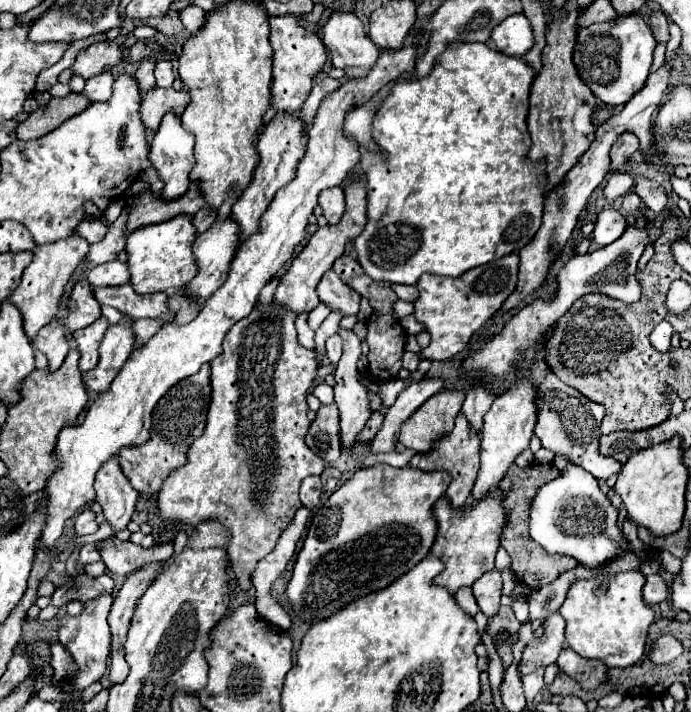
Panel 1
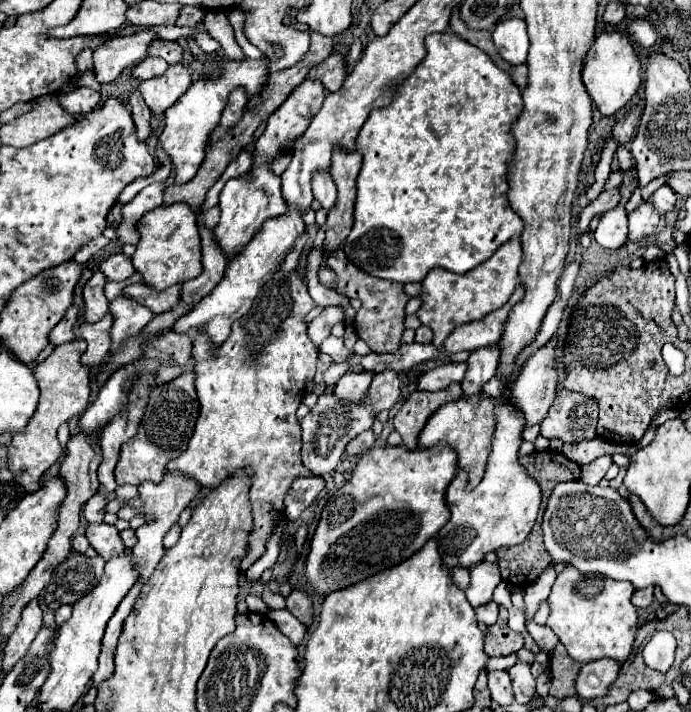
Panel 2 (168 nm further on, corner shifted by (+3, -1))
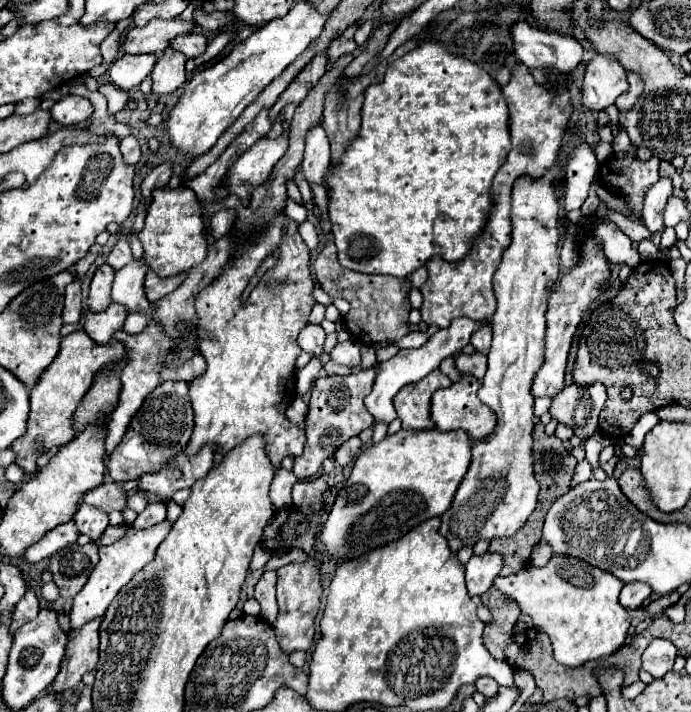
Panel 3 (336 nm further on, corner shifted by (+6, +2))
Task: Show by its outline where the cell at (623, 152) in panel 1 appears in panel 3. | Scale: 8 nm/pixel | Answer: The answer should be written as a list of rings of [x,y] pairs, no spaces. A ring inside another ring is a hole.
[[[628,72],[628,84],[630,84],[630,88],[616,100],[616,106],[618,106],[620,112],[632,108],[632,104],[634,104],[634,102],[640,98],[640,94],[642,94],[642,82],[640,82],[640,76],[638,76],[638,74]]]

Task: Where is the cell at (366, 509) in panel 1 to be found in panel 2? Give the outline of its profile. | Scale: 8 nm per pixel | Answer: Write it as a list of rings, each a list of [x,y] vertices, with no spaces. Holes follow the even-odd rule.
[[[439,443],[433,449],[415,451],[405,447],[373,447],[361,455],[351,479],[335,491],[323,507],[319,525],[311,539],[311,549],[305,559],[305,577],[317,595],[325,597],[403,563],[405,555],[415,555],[423,547],[423,541],[429,541],[439,533],[439,529],[449,521],[445,489],[457,471],[457,455],[447,447],[449,445],[445,443]]]

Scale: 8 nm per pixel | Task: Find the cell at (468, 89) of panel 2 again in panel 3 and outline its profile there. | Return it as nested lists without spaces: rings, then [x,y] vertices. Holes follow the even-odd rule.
[[[424,42],[416,50],[408,52],[406,56],[390,62],[384,72],[384,80],[380,84],[372,84],[364,90],[364,104],[362,104],[360,116],[362,116],[362,124],[360,124],[360,134],[356,136],[356,142],[352,142],[352,146],[348,146],[348,154],[344,154],[344,158],[340,158],[340,166],[330,164],[328,174],[324,176],[324,182],[328,188],[328,216],[332,222],[334,244],[338,248],[338,262],[344,268],[362,272],[362,274],[388,274],[388,276],[396,276],[396,278],[406,278],[416,268],[424,266],[436,254],[448,262],[456,262],[456,260],[464,258],[468,254],[468,250],[472,248],[474,238],[482,232],[482,228],[488,220],[488,212],[492,208],[490,186],[510,150],[508,106],[506,106],[500,86],[478,64],[474,64],[462,56],[458,58],[456,54],[450,54],[438,42]]]

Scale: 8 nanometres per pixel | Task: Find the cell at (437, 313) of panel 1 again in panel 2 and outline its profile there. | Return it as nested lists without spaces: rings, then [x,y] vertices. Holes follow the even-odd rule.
[[[511,239],[503,247],[499,247],[491,259],[487,259],[483,265],[471,269],[465,275],[455,275],[441,267],[431,269],[423,279],[423,289],[421,289],[423,305],[417,311],[417,317],[421,325],[431,327],[433,345],[441,351],[447,335],[455,327],[479,321],[491,311],[505,305],[517,287],[519,265],[521,265],[521,243],[519,239]]]

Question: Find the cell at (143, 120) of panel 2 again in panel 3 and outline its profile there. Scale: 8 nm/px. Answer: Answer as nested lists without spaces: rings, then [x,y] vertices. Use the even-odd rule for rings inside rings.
[[[126,136],[124,140],[120,140],[120,152],[122,152],[124,164],[128,164],[128,166],[138,164],[138,160],[140,160],[140,146],[138,146],[138,140],[134,136]]]

